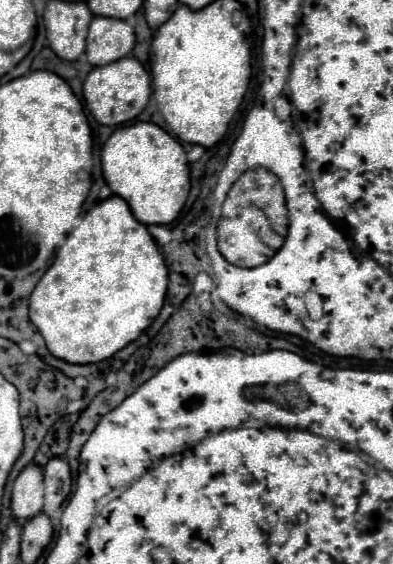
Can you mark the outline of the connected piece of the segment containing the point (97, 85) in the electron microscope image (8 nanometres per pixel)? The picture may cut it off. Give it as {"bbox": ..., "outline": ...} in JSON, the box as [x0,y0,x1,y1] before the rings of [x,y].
{"bbox":[83,56,151,127],"outline":[[[134,56],[116,60],[106,66],[94,68],[83,83],[83,99],[86,109],[101,125],[116,127],[134,120],[148,104],[151,94],[151,77]]]}

